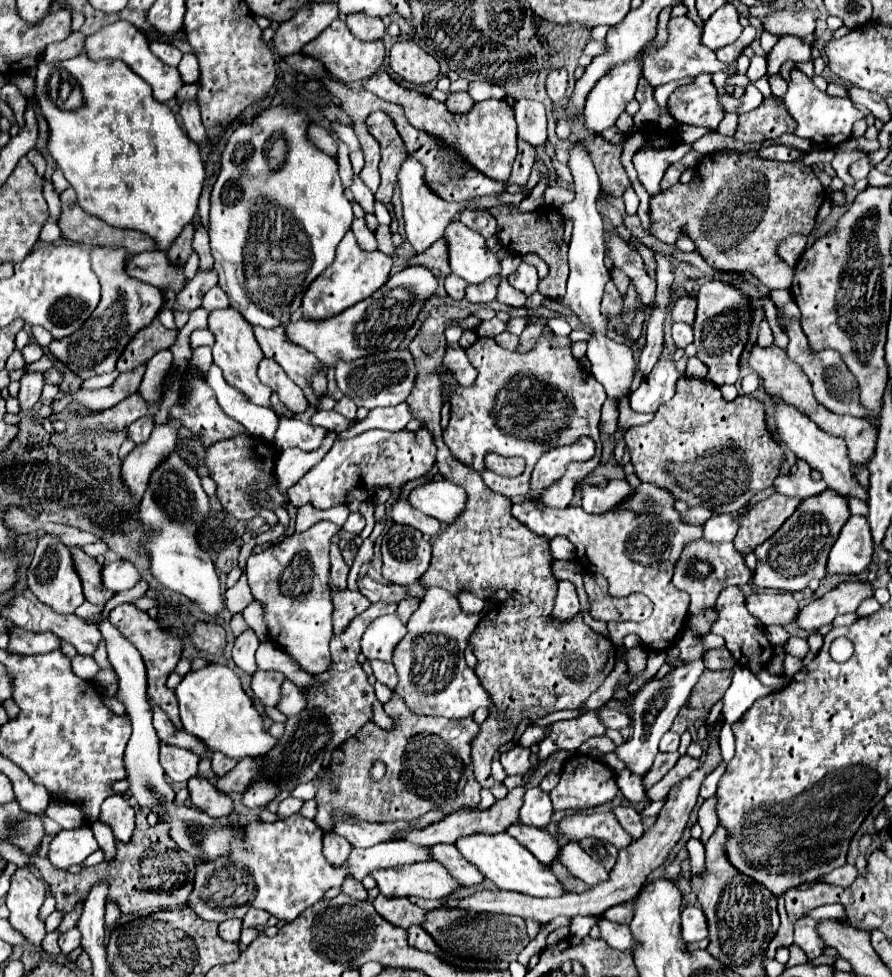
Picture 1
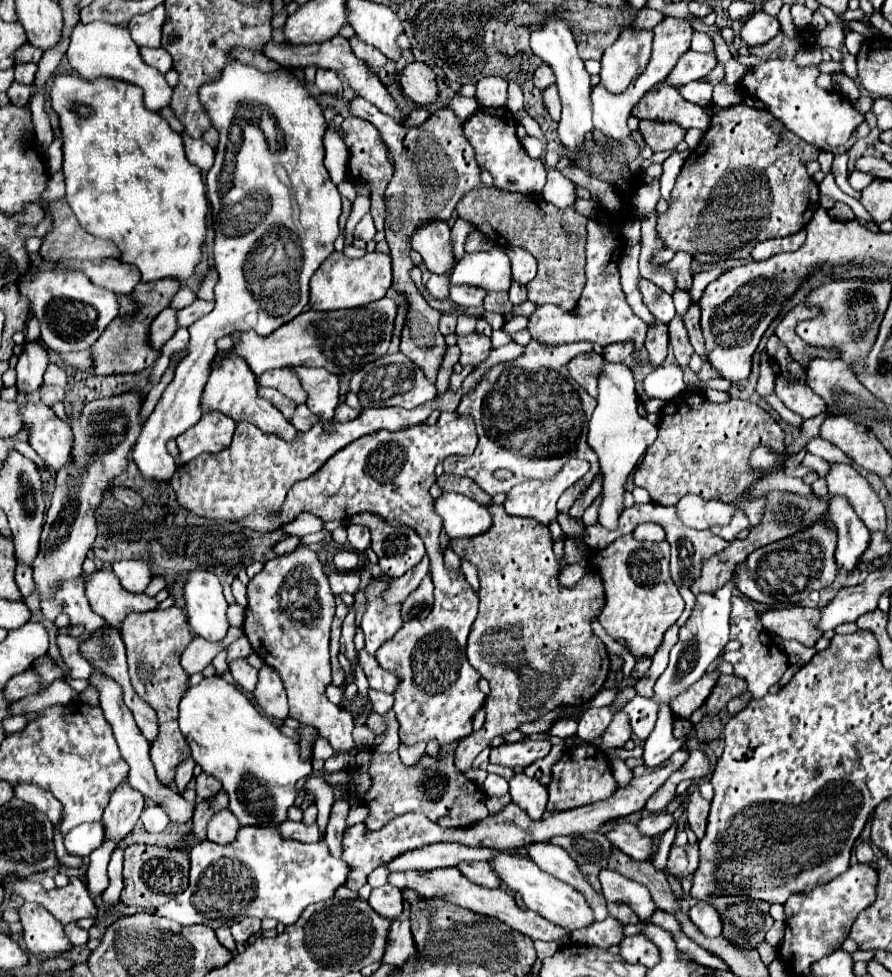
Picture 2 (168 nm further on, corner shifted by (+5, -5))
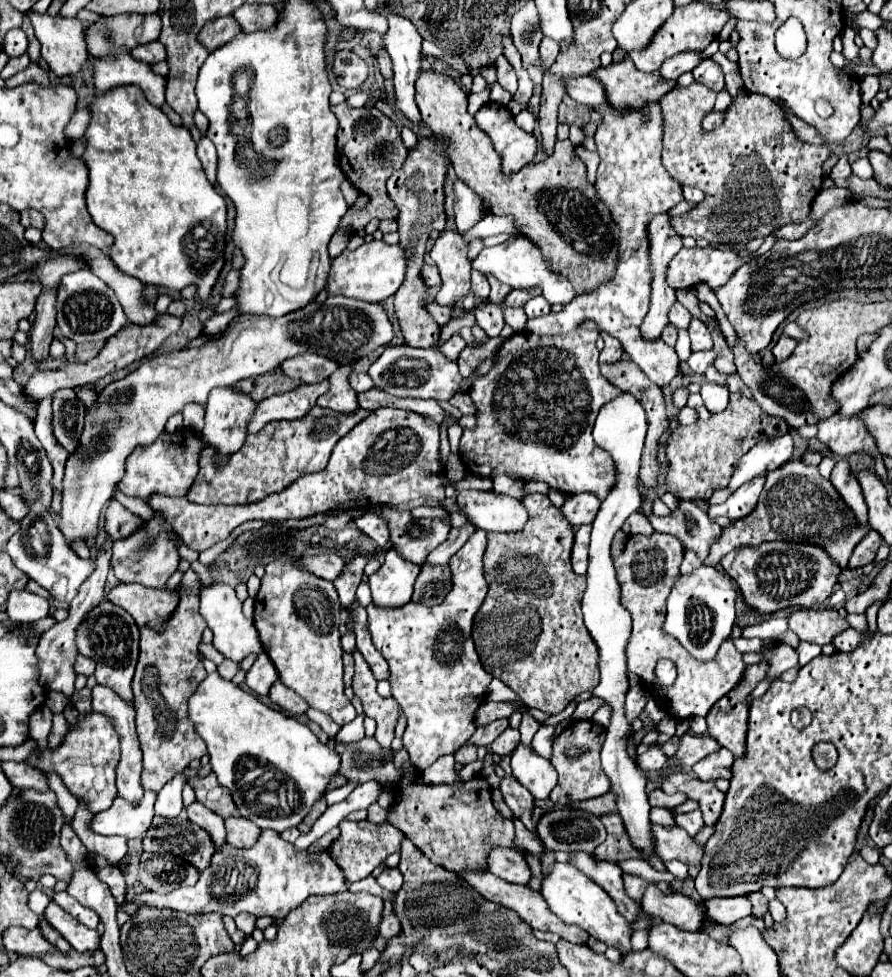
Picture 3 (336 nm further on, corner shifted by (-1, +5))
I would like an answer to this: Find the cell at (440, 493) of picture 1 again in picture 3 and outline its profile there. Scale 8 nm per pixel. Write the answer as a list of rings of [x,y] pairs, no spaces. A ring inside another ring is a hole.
[[[463,491],[457,503],[469,521],[483,531],[521,531],[529,521],[529,513],[519,499],[495,491]]]

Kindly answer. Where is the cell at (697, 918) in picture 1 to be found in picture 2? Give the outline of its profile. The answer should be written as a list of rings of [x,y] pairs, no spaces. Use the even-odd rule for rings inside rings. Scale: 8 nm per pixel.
[[[699,901],[695,907],[689,909],[691,923],[705,935],[705,937],[719,937],[721,935],[721,919],[717,917],[717,911],[707,903]]]

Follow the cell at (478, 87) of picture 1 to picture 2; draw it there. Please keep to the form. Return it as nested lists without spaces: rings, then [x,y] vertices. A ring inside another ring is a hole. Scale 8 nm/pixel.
[[[485,77],[477,83],[475,99],[485,107],[505,107],[507,81],[501,77]]]

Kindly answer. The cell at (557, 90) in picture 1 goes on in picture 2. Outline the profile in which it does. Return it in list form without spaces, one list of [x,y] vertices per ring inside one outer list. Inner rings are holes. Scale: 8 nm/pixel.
[[[543,63],[543,65],[535,71],[535,75],[533,75],[533,83],[535,83],[535,87],[541,89],[541,91],[545,91],[547,87],[551,87],[551,85],[555,83],[555,73],[553,73],[553,69],[549,69],[549,65]]]

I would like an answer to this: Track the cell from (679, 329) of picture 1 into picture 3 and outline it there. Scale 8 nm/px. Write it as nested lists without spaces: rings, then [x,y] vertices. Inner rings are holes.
[[[699,319],[691,321],[689,335],[691,335],[691,349],[693,351],[705,351],[705,349],[713,347],[713,337],[707,331],[707,327],[703,323],[699,323]]]

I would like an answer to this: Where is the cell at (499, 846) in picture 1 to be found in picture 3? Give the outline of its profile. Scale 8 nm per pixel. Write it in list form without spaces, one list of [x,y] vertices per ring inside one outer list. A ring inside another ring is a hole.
[[[555,863],[553,871],[545,873],[541,893],[543,893],[545,901],[549,903],[551,911],[557,913],[557,917],[561,917],[565,923],[579,925],[591,937],[603,941],[607,947],[619,949],[621,955],[631,953],[629,923],[623,919],[623,915],[617,913],[613,899],[595,881],[591,881],[587,875],[577,871],[577,867],[573,867],[569,863]]]

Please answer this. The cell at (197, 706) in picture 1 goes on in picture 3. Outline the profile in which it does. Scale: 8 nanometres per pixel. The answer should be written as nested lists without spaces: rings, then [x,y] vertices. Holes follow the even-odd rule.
[[[219,673],[207,675],[189,699],[189,719],[207,743],[217,781],[231,791],[241,815],[261,829],[281,833],[289,827],[297,827],[323,797],[329,781],[339,773],[341,759],[337,751],[319,743],[307,725],[283,711],[263,705],[255,695],[223,679]],[[245,757],[261,765],[267,763],[269,771],[249,783],[249,779],[245,779],[247,771],[243,769]],[[289,791],[293,791],[293,799],[289,799]]]

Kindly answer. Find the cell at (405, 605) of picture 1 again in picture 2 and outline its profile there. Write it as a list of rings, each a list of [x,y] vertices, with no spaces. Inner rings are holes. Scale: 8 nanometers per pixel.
[[[425,577],[421,585],[401,605],[401,617],[403,621],[409,621],[411,617],[415,617],[415,613],[423,613],[425,617],[431,605],[433,605],[433,583],[431,583],[431,577]]]

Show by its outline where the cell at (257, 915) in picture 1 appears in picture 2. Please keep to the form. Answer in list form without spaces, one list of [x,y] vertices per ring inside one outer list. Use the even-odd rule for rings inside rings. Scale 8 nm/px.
[[[245,917],[243,921],[239,921],[237,925],[231,927],[231,933],[233,933],[233,939],[237,943],[245,943],[247,939],[251,939],[253,935],[257,935],[261,929],[261,921],[259,919],[253,919],[253,917]]]

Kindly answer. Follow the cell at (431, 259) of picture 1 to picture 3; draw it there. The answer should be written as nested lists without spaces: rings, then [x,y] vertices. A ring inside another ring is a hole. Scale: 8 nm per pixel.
[[[459,177],[453,181],[453,191],[455,191],[453,209],[455,209],[457,229],[459,233],[465,233],[483,219],[483,213],[481,213],[483,199],[471,187],[467,187]]]

